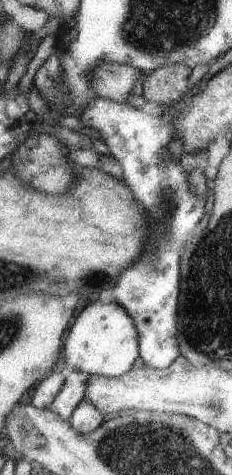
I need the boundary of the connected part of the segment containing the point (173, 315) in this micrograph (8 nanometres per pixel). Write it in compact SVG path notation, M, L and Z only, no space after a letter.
M95 94L87 110L74 116L85 121L91 132L100 134L104 138L112 150L112 155L122 163L125 180L149 213L151 236L146 255L122 274L114 290L116 300L122 302L137 321L141 331L141 356L146 360L147 365L159 370L168 369L183 354L180 337L182 245L192 233L192 229L206 217L210 210L208 200L201 198L192 189L190 173L182 170L180 160L176 160L168 150L168 145L172 143L172 139L176 138L177 125L175 120L166 116L165 113L160 116L152 110L140 109L129 105L128 102L114 101Z

